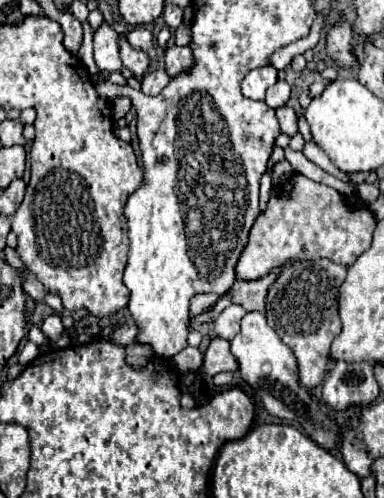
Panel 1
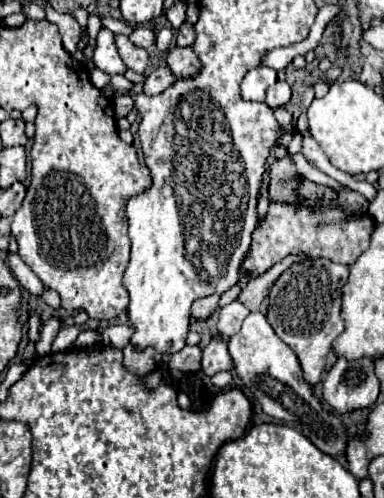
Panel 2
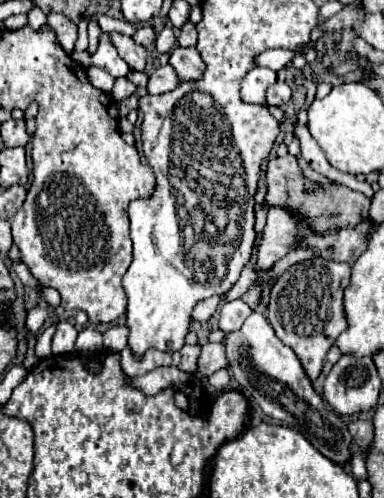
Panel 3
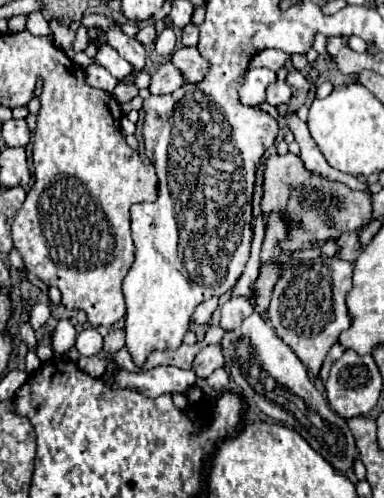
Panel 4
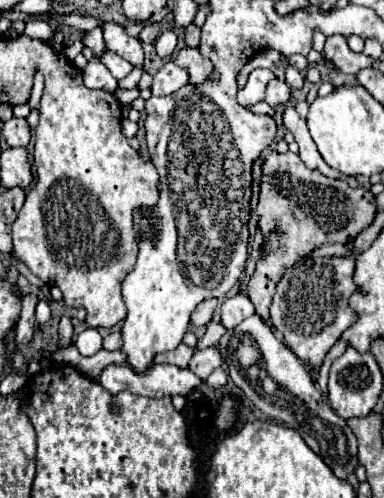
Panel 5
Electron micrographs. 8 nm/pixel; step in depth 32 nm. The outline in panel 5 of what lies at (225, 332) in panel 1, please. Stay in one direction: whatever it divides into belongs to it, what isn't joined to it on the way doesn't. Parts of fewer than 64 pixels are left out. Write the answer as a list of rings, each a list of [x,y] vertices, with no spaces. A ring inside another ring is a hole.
[[[234,292],[222,302],[222,324],[226,328],[236,328],[244,318],[252,314],[254,314],[254,304],[244,294]]]

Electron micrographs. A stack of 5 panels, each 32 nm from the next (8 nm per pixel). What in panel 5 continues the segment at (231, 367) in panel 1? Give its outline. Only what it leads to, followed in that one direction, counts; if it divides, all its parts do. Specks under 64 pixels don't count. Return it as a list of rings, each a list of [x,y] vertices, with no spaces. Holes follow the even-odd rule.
[[[212,346],[212,348],[206,348],[206,350],[194,352],[194,356],[190,358],[188,368],[190,368],[196,376],[200,376],[202,380],[206,380],[206,378],[212,374],[212,370],[218,368],[220,364],[222,364],[222,356],[220,356],[220,352]]]

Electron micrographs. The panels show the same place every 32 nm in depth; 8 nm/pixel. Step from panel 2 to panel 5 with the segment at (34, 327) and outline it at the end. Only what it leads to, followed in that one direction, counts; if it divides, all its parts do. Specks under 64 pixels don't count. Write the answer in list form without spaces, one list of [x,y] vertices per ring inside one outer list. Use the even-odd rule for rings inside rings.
[[[42,298],[40,304],[36,306],[36,326],[42,326],[48,320],[50,320],[50,304],[46,298]]]

